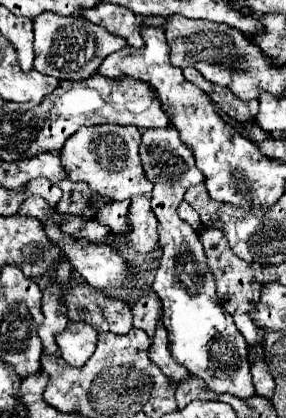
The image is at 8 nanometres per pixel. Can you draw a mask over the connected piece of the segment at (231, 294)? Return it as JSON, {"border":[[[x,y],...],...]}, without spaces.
{"border":[[[202,229],[200,231],[200,239],[202,239],[202,245],[204,245],[204,251],[206,251],[206,257],[208,257],[208,265],[212,269],[212,275],[216,279],[216,287],[218,287],[218,299],[222,303],[222,307],[234,317],[234,323],[238,327],[238,331],[244,335],[244,339],[248,343],[256,343],[258,341],[258,327],[254,325],[254,321],[250,319],[250,311],[256,307],[256,301],[260,299],[260,291],[262,291],[262,283],[258,283],[254,279],[254,275],[250,275],[250,271],[254,271],[254,265],[252,263],[246,263],[242,259],[238,259],[230,245],[228,245],[228,239],[224,237],[222,231],[218,229]]]}

